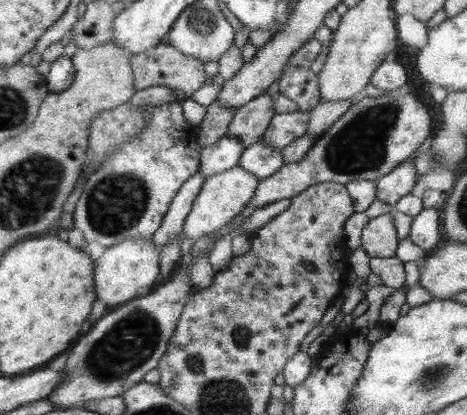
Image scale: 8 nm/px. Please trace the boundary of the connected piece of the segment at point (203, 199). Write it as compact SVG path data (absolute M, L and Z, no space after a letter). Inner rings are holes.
M238 164L221 173L206 178L203 187L193 201L189 214L185 217L182 233L190 239L197 240L204 234L212 234L217 229L223 228L230 220L249 204L259 187L255 175L245 171Z

